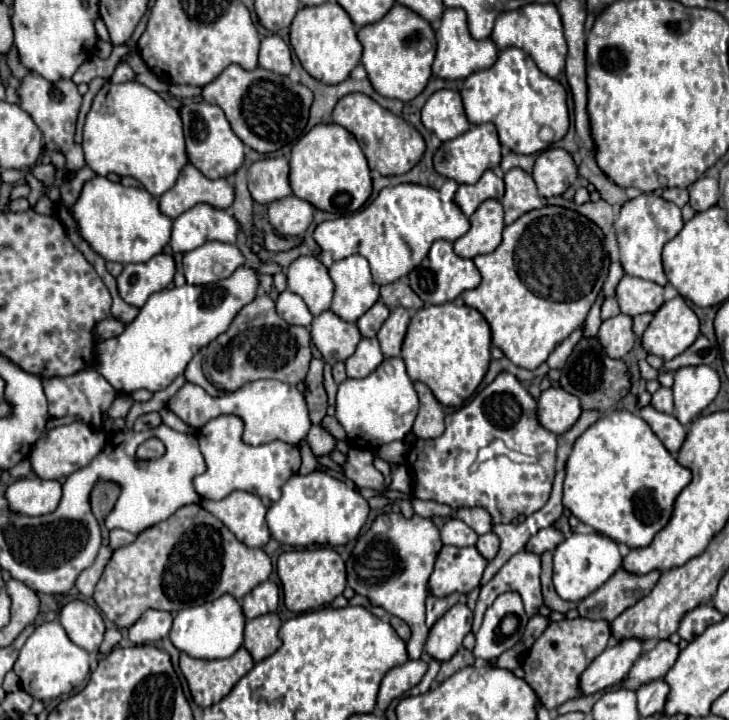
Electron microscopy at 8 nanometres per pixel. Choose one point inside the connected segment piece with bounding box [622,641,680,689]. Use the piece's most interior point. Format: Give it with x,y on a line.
655,664

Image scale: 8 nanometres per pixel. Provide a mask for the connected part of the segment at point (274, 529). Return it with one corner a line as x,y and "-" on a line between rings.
314,471
310,475
294,475
284,483
282,497
270,505
266,513
266,523
270,535
292,547
308,545
346,545
356,539
368,517
368,501
356,493
348,483
334,479
326,473

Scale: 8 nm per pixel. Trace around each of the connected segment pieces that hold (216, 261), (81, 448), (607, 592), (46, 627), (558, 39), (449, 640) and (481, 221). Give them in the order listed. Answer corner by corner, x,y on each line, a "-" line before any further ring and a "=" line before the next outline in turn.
208,241
184,255
184,275
190,285
208,285
230,277
244,265
244,257
236,245
=
74,421
70,425
54,427
46,435
42,435
32,447
30,463
32,463
34,473
40,479
62,479
62,477
68,477
70,473
86,467
102,449
104,449
104,433
92,431
86,423
=
618,569
600,589
576,605
578,613
586,619
604,619
610,623
622,611
646,597
656,585
658,577
660,571
652,571
648,575
632,575
624,569
=
60,621
38,625
36,631
28,637
24,647
20,649
20,657
14,663
14,673
20,677
22,689
40,701
56,699
72,693
84,683
84,679
88,677
88,671
90,671
88,653
68,639
=
532,3
528,7
522,7
520,11
506,11
504,15
496,17
494,29
490,39
496,43
498,49
506,47
518,47
524,53
528,53
534,63
544,71
548,77
558,77
558,73
564,69
566,61
566,39
562,33
562,21
560,13
554,3
=
466,603
454,605
444,613
430,629
426,641
426,653
436,661
450,661
454,653
462,647
462,639
472,629
472,611
=
486,199
470,217
470,231
454,241
458,257
474,259
476,255
492,253
502,241
504,215
502,205
496,199

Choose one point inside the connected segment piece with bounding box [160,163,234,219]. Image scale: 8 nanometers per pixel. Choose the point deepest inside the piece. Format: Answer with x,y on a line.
192,187

